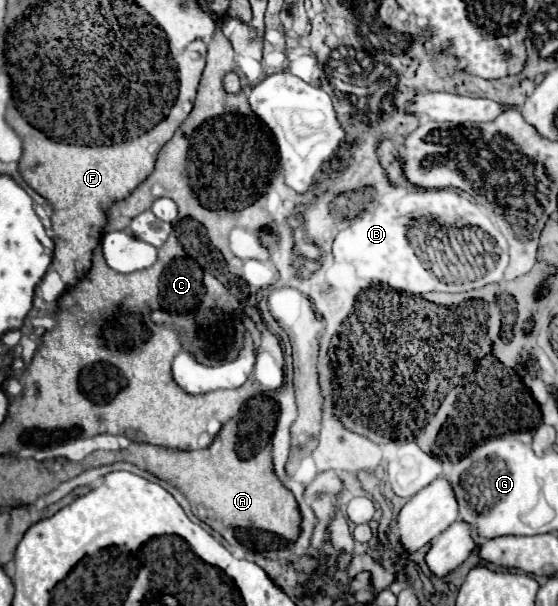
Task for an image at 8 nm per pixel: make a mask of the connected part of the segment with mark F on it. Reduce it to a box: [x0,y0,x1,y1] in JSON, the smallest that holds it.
[18,41,206,287]

